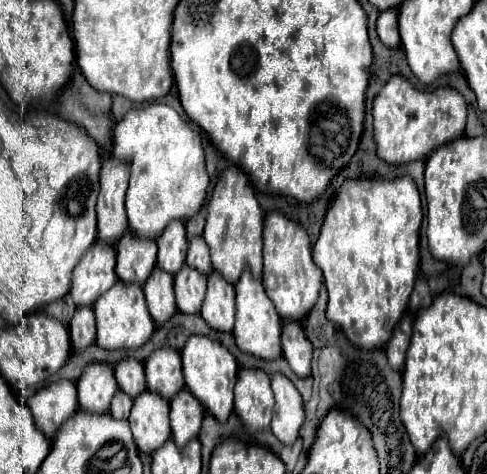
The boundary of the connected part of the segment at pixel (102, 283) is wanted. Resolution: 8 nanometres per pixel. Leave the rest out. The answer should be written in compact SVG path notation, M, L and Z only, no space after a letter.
M94 242L88 252L78 260L70 296L76 306L92 306L94 300L118 282L116 268L116 248L110 244Z

